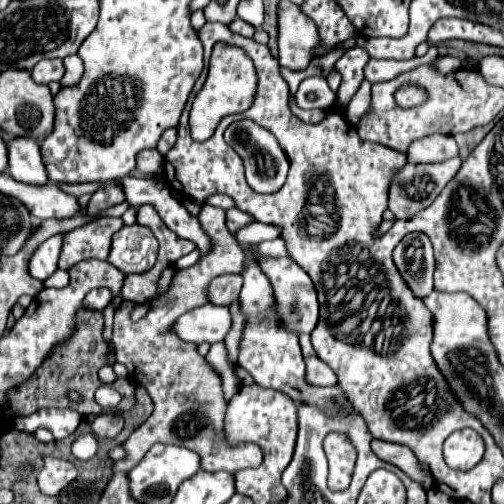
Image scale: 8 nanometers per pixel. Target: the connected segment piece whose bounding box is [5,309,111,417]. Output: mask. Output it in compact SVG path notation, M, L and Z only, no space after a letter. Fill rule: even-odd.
M93 309L77 311L77 331L73 339L61 343L61 347L53 351L53 357L49 357L43 363L41 371L37 371L29 381L25 381L25 385L9 391L9 403L5 407L5 413L9 417L15 417L15 415L29 415L41 407L69 407L79 411L83 417L99 415L103 407L97 405L93 397L99 383L97 371L109 363L109 351L111 351L109 343L103 339L103 327L105 319L101 311ZM69 391L77 391L81 395L81 401L71 401Z

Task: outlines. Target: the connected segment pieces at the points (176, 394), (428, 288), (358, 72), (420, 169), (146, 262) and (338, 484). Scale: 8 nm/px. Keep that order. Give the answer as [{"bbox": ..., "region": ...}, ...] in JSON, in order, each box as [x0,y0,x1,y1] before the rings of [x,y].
[{"bbox":[113,203,263,473],"region":[[[205,203],[201,207],[201,213],[199,213],[197,219],[199,219],[201,229],[205,231],[205,235],[213,243],[211,249],[209,249],[209,253],[203,259],[199,259],[195,265],[187,267],[187,269],[175,269],[175,275],[171,279],[169,291],[165,291],[159,297],[155,297],[155,299],[149,301],[149,311],[147,311],[147,315],[143,319],[139,319],[139,321],[133,321],[131,319],[131,311],[137,305],[133,301],[123,301],[123,305],[115,313],[113,341],[115,341],[117,361],[123,363],[129,369],[131,381],[141,383],[147,389],[147,393],[153,399],[155,409],[153,409],[151,417],[137,431],[133,431],[133,435],[123,443],[123,449],[127,451],[127,459],[125,461],[115,461],[113,471],[131,471],[131,467],[137,465],[143,459],[143,455],[149,451],[149,447],[155,445],[155,443],[171,443],[171,445],[181,445],[181,447],[187,447],[191,451],[197,451],[197,455],[201,457],[201,469],[203,471],[237,473],[237,471],[247,469],[247,467],[259,467],[261,461],[263,461],[263,453],[261,453],[259,445],[253,445],[253,443],[237,443],[237,445],[231,445],[227,441],[227,437],[225,437],[225,411],[227,411],[227,401],[223,397],[221,377],[207,363],[207,359],[199,355],[195,343],[187,343],[187,341],[179,339],[177,333],[173,331],[173,323],[183,313],[187,313],[193,307],[199,307],[203,303],[209,303],[207,287],[209,287],[211,279],[215,279],[217,275],[223,275],[223,273],[241,273],[243,271],[243,251],[239,249],[239,241],[225,227],[225,211],[221,211],[219,207],[211,207],[211,205]]]},{"bbox":[393,233,433,297],"region":[[[407,233],[393,251],[393,261],[417,297],[433,291],[433,247],[425,233]]]},{"bbox":[335,47,369,113],"region":[[[353,47],[349,51],[345,51],[345,55],[335,63],[335,71],[341,73],[341,89],[337,95],[337,107],[335,111],[343,113],[349,105],[349,101],[353,99],[353,95],[357,93],[357,89],[361,87],[361,83],[365,81],[363,69],[369,63],[369,53],[365,53],[365,49],[361,47]]]},{"bbox":[389,157,461,219],"region":[[[451,157],[451,159],[445,159],[441,163],[425,163],[425,165],[415,165],[415,163],[409,163],[407,167],[403,167],[403,171],[399,171],[391,183],[391,189],[389,189],[389,209],[395,213],[397,219],[407,219],[411,217],[413,213],[425,209],[427,205],[431,205],[437,195],[445,189],[445,185],[457,175],[457,171],[461,169],[461,157]]]},{"bbox":[109,223,157,275],"region":[[[139,223],[125,225],[117,235],[113,235],[113,245],[109,253],[109,263],[113,263],[125,275],[143,273],[153,267],[157,259],[157,239]]]},{"bbox":[325,433,355,491],"region":[[[329,433],[325,439],[325,455],[329,459],[328,487],[332,491],[343,491],[351,483],[355,451],[353,445],[339,433]]]}]

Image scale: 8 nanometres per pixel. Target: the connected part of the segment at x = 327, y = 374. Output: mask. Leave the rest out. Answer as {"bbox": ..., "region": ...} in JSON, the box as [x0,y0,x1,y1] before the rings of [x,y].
{"bbox":[299,333,337,385],"region":[[[307,333],[299,335],[299,343],[301,343],[301,349],[303,349],[303,359],[305,359],[305,365],[307,365],[309,383],[313,383],[313,385],[337,385],[335,371],[331,371],[331,367],[327,367],[327,363],[323,363],[317,357]]]}

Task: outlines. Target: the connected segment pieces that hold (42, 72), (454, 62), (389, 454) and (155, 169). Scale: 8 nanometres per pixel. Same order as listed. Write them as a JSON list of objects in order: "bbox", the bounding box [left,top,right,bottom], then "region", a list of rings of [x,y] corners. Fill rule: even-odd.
[{"bbox":[33,59,65,83],"region":[[[43,59],[33,67],[33,81],[35,83],[51,83],[51,81],[61,81],[65,67],[61,59]]]},{"bbox":[435,55,461,73],"region":[[[445,55],[445,57],[439,57],[435,61],[435,69],[439,69],[441,73],[451,73],[451,71],[457,71],[461,69],[461,59],[459,57],[451,57],[451,55]]]},{"bbox":[371,439,433,489],"region":[[[373,439],[371,441],[371,449],[373,449],[373,453],[379,459],[383,459],[383,461],[395,465],[395,467],[399,467],[405,475],[409,475],[413,481],[421,483],[425,489],[433,489],[431,475],[421,467],[419,459],[413,455],[413,451],[409,447],[397,445],[397,443],[389,443],[389,441]]]},{"bbox":[135,149,163,177],"region":[[[145,149],[137,155],[137,167],[135,169],[139,173],[153,177],[155,173],[159,173],[163,169],[163,157],[159,155],[157,149]]]}]

